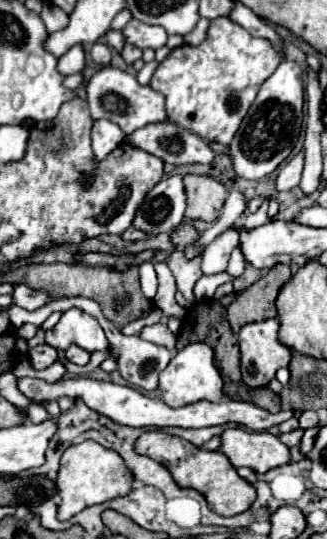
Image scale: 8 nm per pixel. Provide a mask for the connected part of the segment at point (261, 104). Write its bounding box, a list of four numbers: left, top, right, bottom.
[231,59,303,179]

